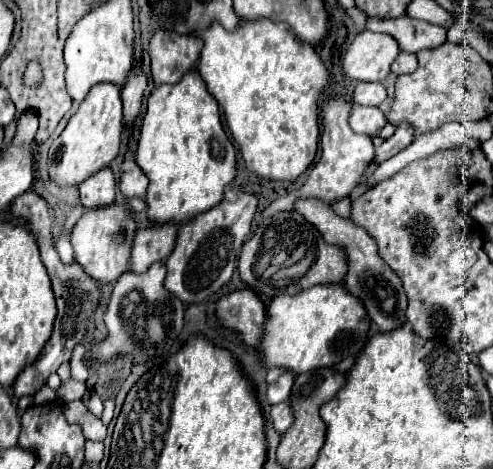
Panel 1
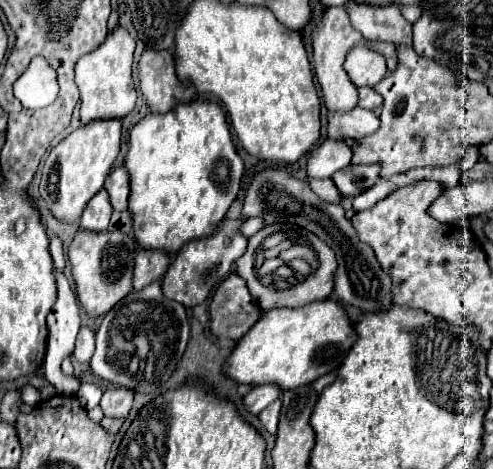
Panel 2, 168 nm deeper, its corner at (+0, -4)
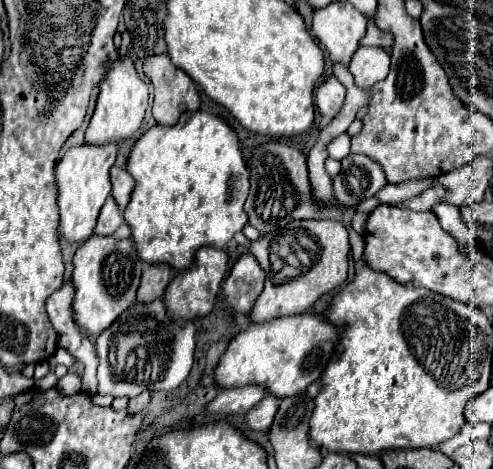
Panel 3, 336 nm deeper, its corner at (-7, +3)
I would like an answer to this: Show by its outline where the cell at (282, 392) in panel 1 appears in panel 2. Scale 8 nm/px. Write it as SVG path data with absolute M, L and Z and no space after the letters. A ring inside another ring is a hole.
M269 383L269 385L257 385L257 387L253 387L253 389L245 395L245 407L247 407L251 413L259 415L269 403L273 403L273 401L279 399L279 397L281 397L281 387L277 387L277 385L273 385L273 383Z

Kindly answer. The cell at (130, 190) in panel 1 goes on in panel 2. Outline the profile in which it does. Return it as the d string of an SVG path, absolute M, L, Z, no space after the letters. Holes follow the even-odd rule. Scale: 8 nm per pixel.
M123 165L109 173L109 177L105 179L105 189L107 189L109 197L111 197L113 209L115 211L125 211L131 189L129 189L129 173L127 173L127 169Z

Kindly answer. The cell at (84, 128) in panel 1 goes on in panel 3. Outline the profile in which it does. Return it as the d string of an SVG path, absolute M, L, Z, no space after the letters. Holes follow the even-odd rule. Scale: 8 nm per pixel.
M78 146L70 148L56 166L56 184L58 184L58 234L68 240L82 244L94 234L96 218L106 198L110 196L110 168L114 166L118 146Z

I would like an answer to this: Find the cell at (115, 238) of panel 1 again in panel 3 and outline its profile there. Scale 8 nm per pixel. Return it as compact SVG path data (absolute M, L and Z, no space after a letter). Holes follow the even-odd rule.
M92 236L92 240L86 240L74 254L72 284L76 288L76 296L72 300L72 314L76 324L86 330L88 336L102 334L136 302L140 274L142 262L132 240L116 240L114 236Z

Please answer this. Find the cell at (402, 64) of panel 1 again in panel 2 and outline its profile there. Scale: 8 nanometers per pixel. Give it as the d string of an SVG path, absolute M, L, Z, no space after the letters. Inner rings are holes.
M369 41L369 45L371 45L371 47L375 45L375 49L385 55L389 71L395 71L395 69L397 69L397 49L393 47L393 43L389 45L389 43L371 43L371 41Z

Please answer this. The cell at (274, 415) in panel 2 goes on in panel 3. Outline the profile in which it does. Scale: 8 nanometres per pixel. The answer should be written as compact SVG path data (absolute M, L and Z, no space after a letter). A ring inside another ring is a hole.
M266 394L258 404L254 404L248 412L244 412L244 420L250 430L268 430L268 424L272 424L272 416L276 414L278 398L272 394Z

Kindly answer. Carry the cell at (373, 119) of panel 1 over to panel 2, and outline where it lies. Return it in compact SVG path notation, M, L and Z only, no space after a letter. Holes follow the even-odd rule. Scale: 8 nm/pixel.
M357 107L349 115L329 115L327 133L331 139L337 135L361 139L365 135L375 133L377 127L379 127L379 117L373 111Z

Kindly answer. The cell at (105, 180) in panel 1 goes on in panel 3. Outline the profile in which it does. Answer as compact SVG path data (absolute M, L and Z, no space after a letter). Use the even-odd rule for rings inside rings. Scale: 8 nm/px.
M112 196L106 200L106 204L102 206L102 212L98 216L98 222L96 222L96 230L94 234L98 236L110 236L116 232L116 228L124 224L124 216L122 212L116 208L116 202L112 200Z

